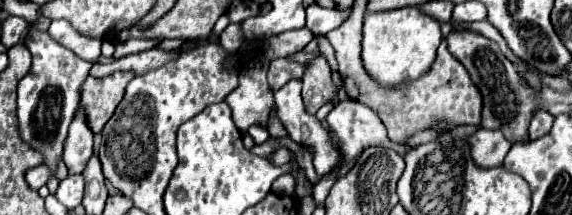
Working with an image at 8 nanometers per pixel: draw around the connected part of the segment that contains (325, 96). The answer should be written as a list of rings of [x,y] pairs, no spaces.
[[[318,53],[304,65],[302,81],[302,99],[306,105],[306,113],[310,111],[310,115],[314,115],[314,109],[318,111],[328,99],[336,99],[336,87],[330,79],[330,65],[324,55]]]

